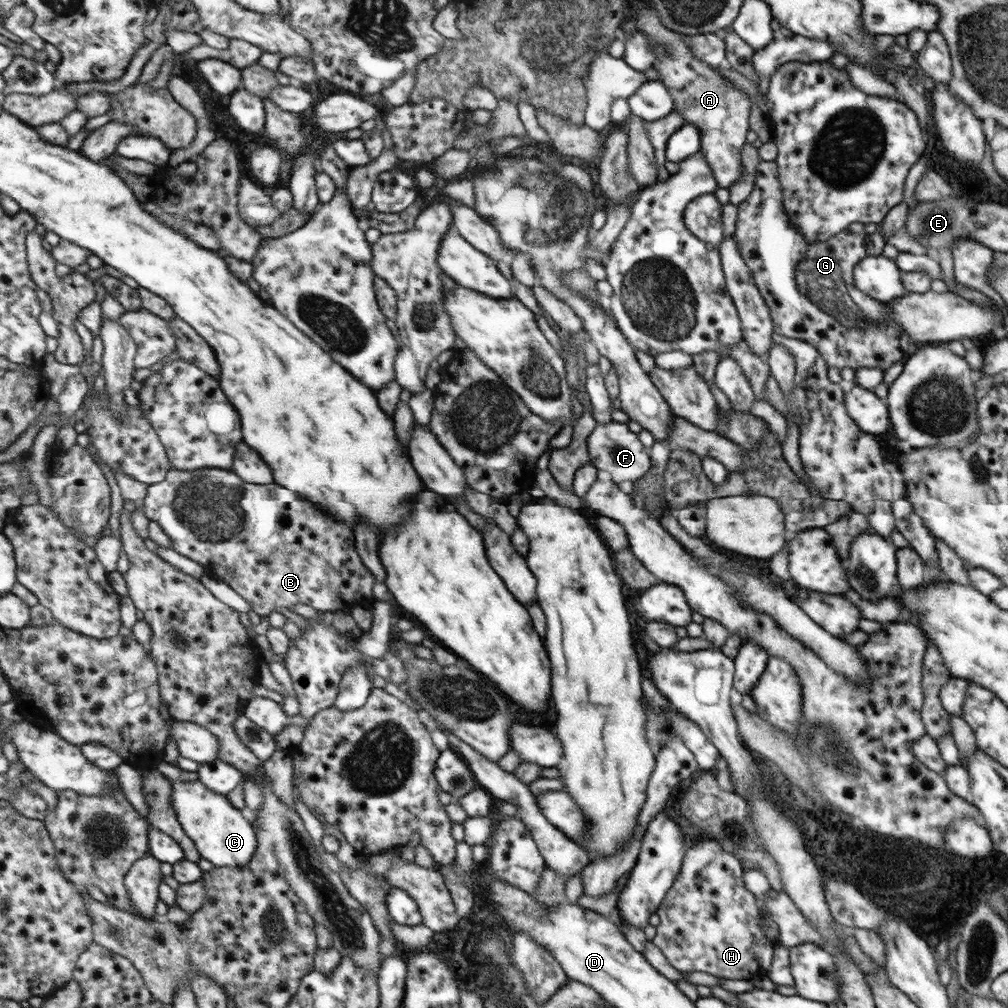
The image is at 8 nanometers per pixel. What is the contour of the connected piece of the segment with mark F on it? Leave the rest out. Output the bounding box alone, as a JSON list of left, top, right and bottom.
[586,421,651,485]

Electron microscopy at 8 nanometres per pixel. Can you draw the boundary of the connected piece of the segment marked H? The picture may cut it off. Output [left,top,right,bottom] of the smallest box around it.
[652,839,774,980]

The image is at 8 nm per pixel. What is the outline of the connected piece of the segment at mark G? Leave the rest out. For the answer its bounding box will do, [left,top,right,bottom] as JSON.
[734,160,918,370]

